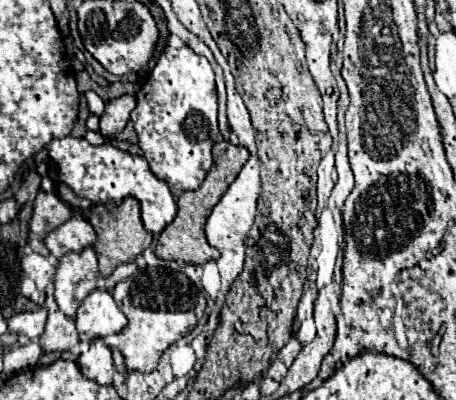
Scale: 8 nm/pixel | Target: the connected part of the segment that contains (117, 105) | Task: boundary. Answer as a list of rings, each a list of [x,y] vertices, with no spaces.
[[[121,96],[105,106],[105,114],[101,116],[101,134],[103,136],[117,136],[119,132],[125,130],[129,122],[129,114],[135,108],[135,98],[133,96]]]

